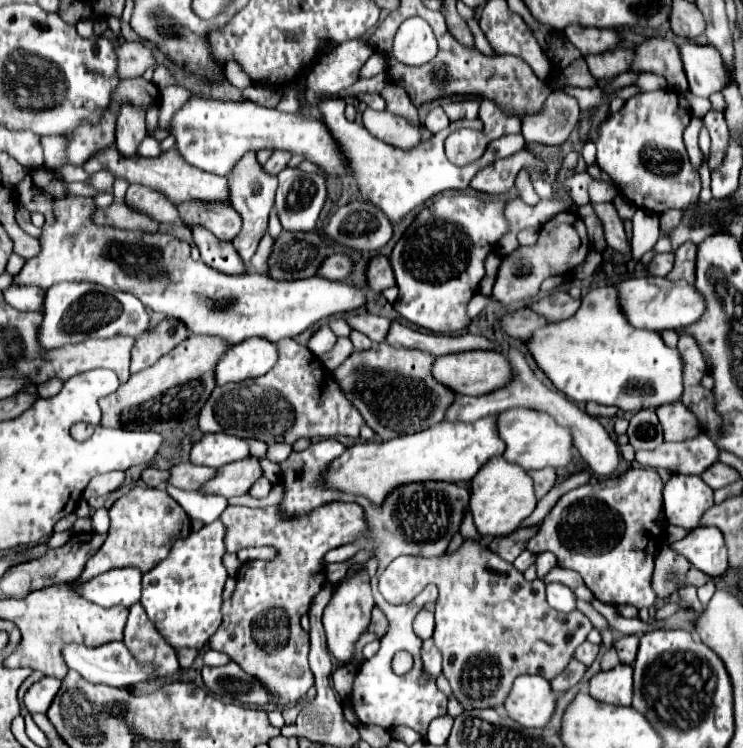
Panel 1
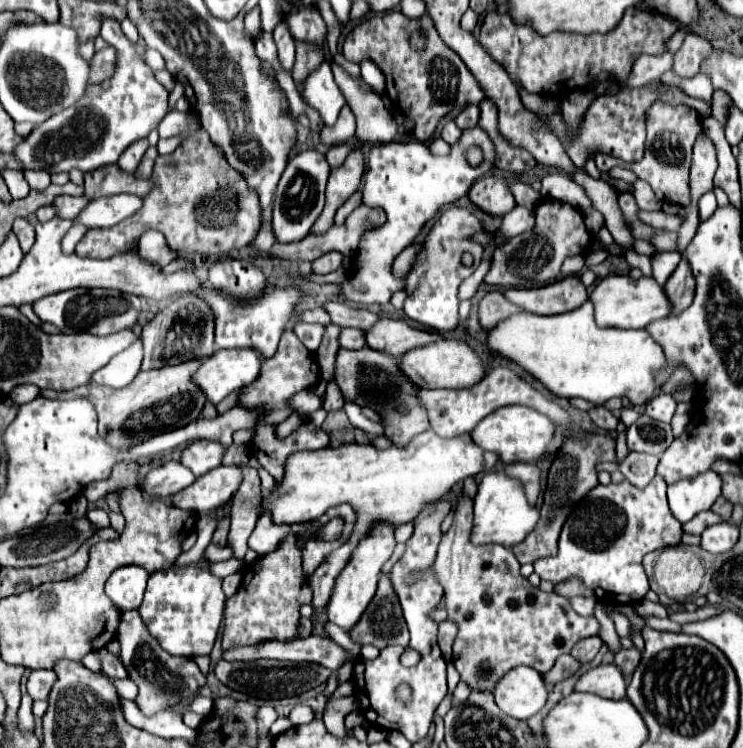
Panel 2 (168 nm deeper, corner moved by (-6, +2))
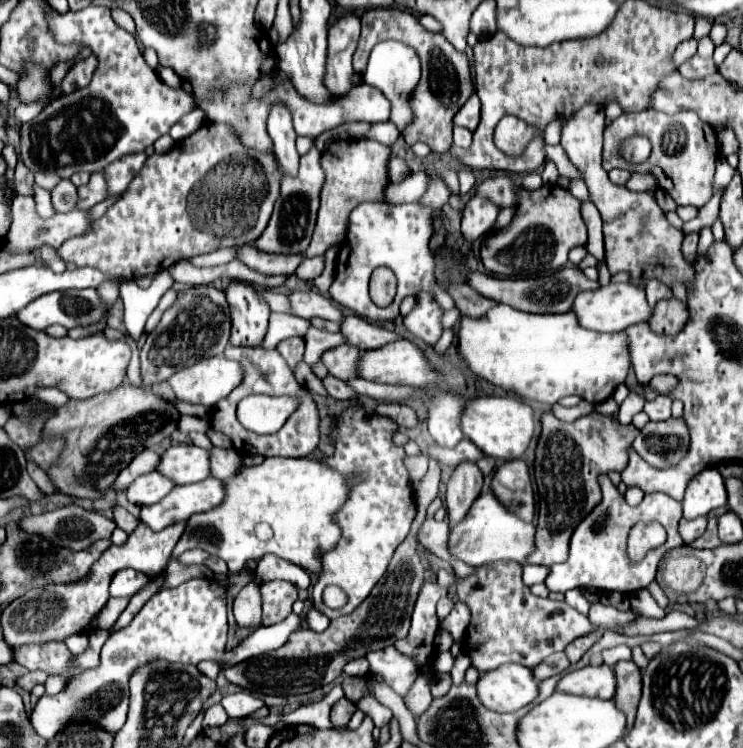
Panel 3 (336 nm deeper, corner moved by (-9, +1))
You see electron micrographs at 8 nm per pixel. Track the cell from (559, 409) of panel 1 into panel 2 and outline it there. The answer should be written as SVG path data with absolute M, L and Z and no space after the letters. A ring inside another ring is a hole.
M496 368L492 372L488 372L488 376L484 376L484 380L480 380L480 384L474 384L470 388L460 388L460 390L418 390L416 398L420 400L422 408L428 412L430 418L430 428L442 436L442 438L454 438L466 432L472 432L472 428L490 412L494 412L494 408L500 406L508 406L508 404L524 404L530 408L536 408L538 412L550 416L550 420L554 420L556 424L560 424L562 428L570 430L570 420L568 414L562 410L562 406L556 400L546 398L544 394L536 392L530 384L526 384L522 378L518 378L516 374L510 374L508 378L504 376L506 368Z

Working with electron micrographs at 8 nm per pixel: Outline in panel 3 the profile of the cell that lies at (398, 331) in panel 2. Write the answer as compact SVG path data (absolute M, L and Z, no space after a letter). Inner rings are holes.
M347 315L341 323L341 331L349 339L349 345L355 345L363 351L379 349L391 341L401 339L401 335L397 335L395 331L383 329L359 315Z

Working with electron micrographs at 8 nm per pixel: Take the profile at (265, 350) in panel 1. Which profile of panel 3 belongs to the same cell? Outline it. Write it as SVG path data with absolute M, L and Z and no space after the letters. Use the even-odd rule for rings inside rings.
M223 355L203 359L169 377L179 401L213 407L243 381L243 369L237 361Z

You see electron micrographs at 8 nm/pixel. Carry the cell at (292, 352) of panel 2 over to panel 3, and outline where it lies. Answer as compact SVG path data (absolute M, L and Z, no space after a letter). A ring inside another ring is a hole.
M291 337L291 339L285 339L277 345L277 351L281 353L281 357L289 363L291 371L297 369L299 361L303 359L303 349L305 349L305 341L299 339L299 337Z

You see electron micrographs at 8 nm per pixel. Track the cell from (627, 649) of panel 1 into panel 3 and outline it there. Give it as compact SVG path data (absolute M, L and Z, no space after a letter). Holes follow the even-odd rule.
M619 661L615 665L615 677L617 677L617 693L613 701L627 715L627 729L631 729L637 703L641 697L641 669L633 661Z

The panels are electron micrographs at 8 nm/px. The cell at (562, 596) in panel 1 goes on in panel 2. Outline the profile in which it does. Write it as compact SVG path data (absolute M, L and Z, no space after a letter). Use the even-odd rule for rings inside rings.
M576 596L572 598L572 608L580 614L580 616L594 616L594 608L596 608L596 598L582 598Z

